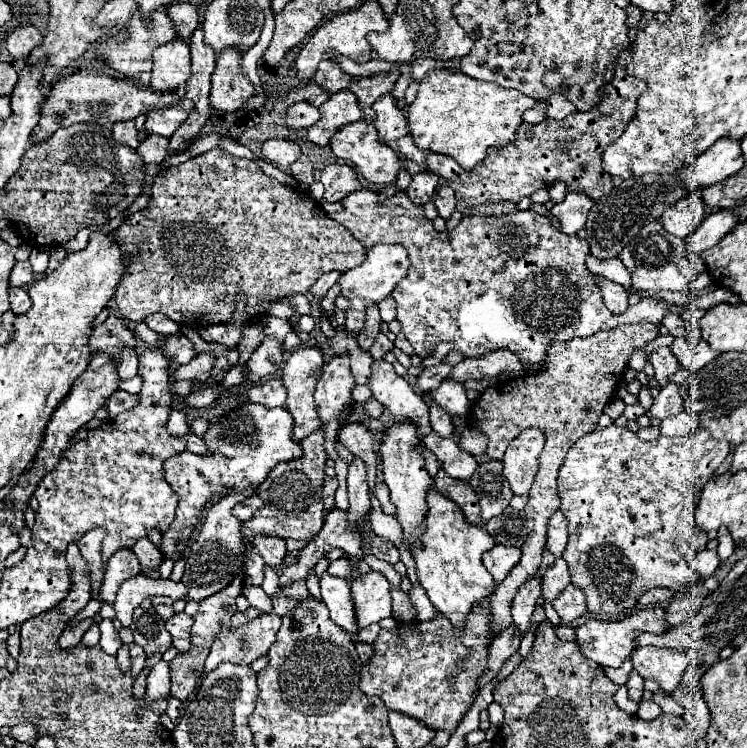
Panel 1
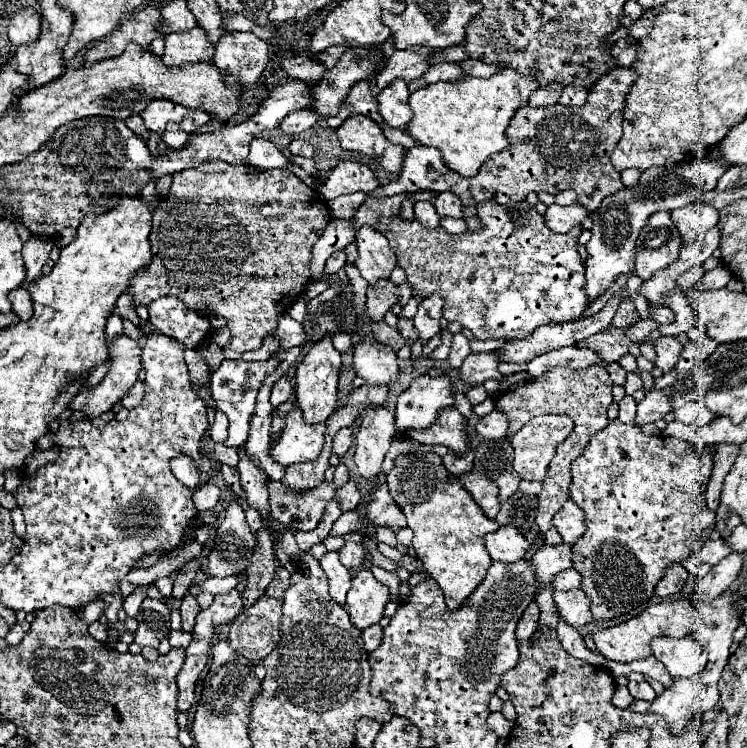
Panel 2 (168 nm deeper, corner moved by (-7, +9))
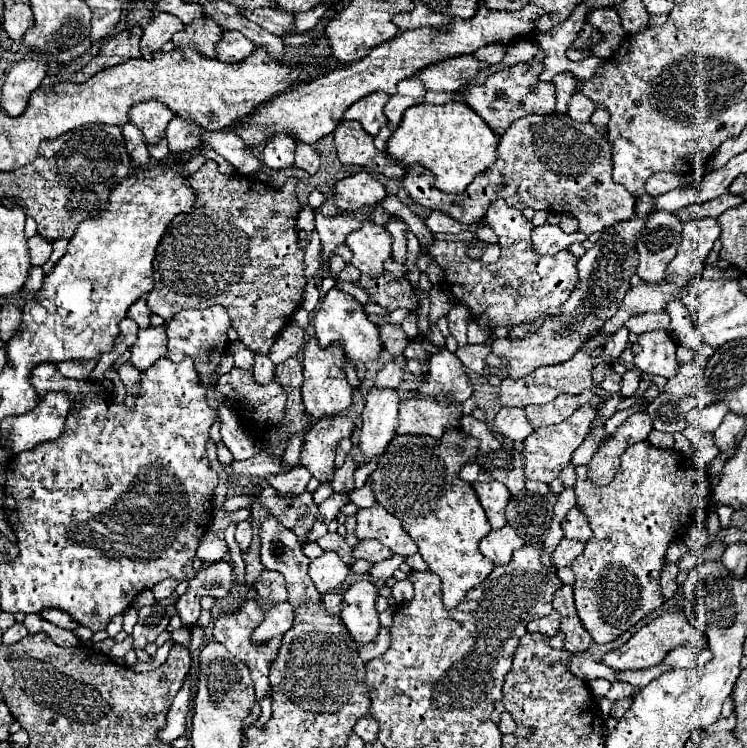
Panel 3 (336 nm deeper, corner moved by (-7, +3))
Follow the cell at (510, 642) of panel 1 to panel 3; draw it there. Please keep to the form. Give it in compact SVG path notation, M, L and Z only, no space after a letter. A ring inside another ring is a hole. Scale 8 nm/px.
M556 611L528 623L528 633L540 633L546 637L554 637L558 631L560 631L560 615Z

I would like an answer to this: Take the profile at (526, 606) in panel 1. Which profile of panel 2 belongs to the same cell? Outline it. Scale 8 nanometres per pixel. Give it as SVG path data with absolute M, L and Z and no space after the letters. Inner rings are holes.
M544 545L534 557L532 557L532 565L534 565L534 579L536 579L536 593L542 593L548 585L552 585L554 577L572 567L572 547L568 545L556 545L556 547L548 547Z

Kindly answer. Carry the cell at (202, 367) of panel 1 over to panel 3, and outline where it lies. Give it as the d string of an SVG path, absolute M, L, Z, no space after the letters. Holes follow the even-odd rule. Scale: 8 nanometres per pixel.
M206 161L190 177L190 185L198 197L196 211L172 219L156 249L156 285L146 297L150 311L170 321L180 309L204 309L206 305L222 305L230 311L232 327L236 327L240 341L252 353L268 355L280 331L292 323L290 317L300 307L306 287L304 251L298 247L296 229L296 217L303 205L295 197L296 183L298 179L290 177L284 187L274 189L252 177L226 177L218 171L218 165L214 161Z

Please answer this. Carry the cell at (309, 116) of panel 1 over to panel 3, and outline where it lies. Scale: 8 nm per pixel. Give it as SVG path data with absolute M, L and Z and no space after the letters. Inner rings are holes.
M272 139L272 143L264 147L262 163L272 171L282 171L286 167L292 167L294 149L296 149L296 143L292 143L292 139Z

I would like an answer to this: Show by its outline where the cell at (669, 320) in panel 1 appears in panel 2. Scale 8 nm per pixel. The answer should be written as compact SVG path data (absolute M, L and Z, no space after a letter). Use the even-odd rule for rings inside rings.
M654 307L652 309L652 319L662 323L662 325L670 325L670 323L674 323L676 315L674 315L674 311L670 307L658 307L658 309Z

